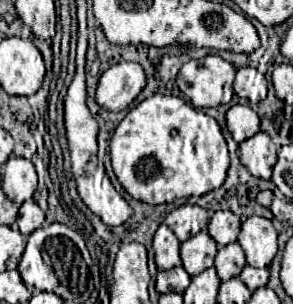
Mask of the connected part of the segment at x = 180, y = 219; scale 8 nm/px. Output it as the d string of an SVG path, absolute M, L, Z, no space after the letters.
M182 205L166 215L164 223L174 231L174 235L180 241L186 241L188 237L200 233L209 222L209 215L206 209L200 205Z

